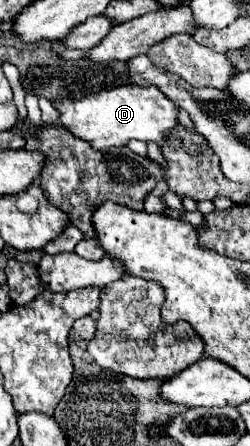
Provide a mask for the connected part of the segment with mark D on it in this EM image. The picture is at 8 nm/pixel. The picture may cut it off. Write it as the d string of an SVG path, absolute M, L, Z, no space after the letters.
M118 86L112 90L102 90L98 94L74 100L74 98L56 98L52 106L58 110L58 126L72 132L74 136L92 144L94 150L106 150L112 146L128 144L130 140L156 142L162 144L170 136L174 124L178 122L178 108L158 90L144 86Z

